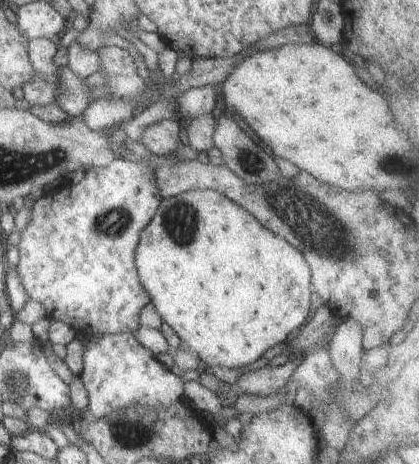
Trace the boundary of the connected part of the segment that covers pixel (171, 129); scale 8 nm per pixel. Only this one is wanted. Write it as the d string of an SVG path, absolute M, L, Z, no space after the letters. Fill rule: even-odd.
M168 119L146 128L139 139L141 143L157 156L173 154L179 147L181 126L179 119Z

